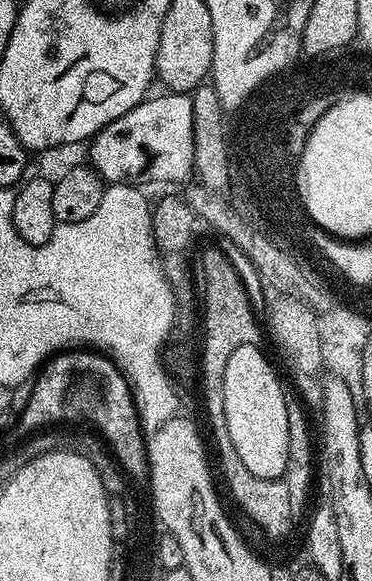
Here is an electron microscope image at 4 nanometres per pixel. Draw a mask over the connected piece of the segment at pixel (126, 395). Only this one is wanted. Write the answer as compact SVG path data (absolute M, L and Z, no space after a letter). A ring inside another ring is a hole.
M92 349L65 350L43 364L42 370L31 380L31 387L32 392L24 403L24 412L21 410L18 415L18 423L20 419L22 430L28 431L27 433L36 433L41 429L51 428L53 425L80 425L82 424L80 422L84 422L84 425L97 432L107 443L107 448L122 472L129 476L131 474L147 476L148 439L145 430L140 425L136 400L132 398L132 391L124 379L124 374L107 354L97 353Z

